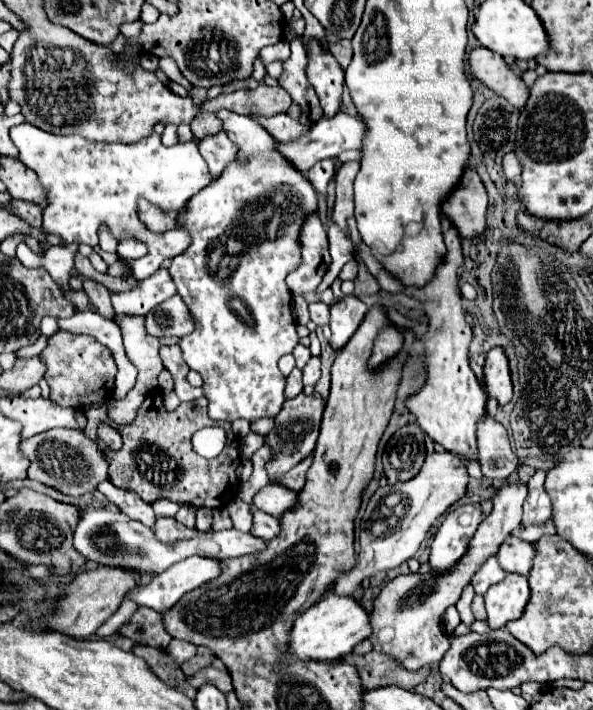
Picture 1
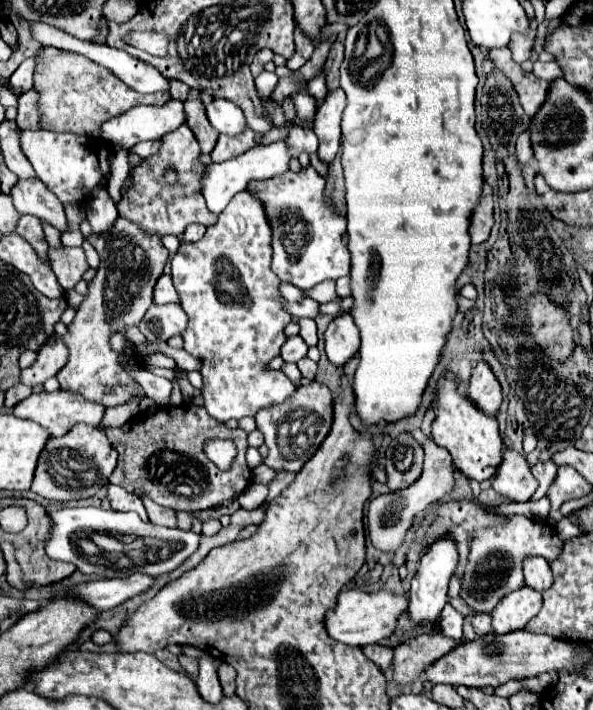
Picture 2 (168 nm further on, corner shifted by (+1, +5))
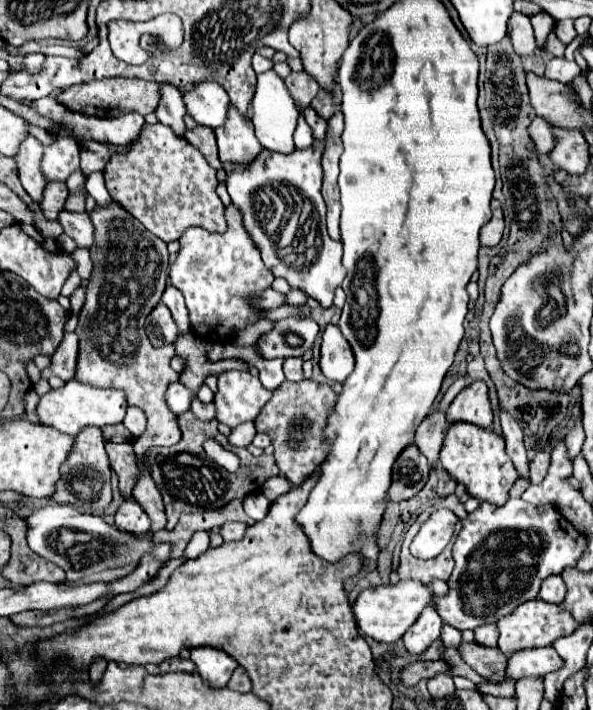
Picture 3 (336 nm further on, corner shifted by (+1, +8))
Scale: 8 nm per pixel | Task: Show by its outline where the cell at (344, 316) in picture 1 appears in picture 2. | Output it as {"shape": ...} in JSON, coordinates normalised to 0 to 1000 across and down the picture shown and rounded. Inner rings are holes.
{"shape":[[[590,441],[563,446],[546,469],[546,477],[550,477],[550,503],[573,520],[604,497],[607,489],[607,469]]]}

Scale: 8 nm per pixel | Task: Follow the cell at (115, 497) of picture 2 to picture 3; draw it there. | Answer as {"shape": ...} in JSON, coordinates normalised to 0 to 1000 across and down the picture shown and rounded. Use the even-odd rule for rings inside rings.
{"shape":[[[209,704],[199,713],[192,732],[196,732],[199,744],[212,746],[212,749],[250,749],[253,746],[250,724],[226,704]]]}

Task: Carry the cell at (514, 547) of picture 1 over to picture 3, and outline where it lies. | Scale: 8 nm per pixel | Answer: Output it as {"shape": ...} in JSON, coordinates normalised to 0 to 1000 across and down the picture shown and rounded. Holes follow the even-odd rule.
{"shape":[[[941,808],[934,811],[924,811],[914,825],[911,825],[911,834],[907,839],[921,848],[931,848],[931,851],[944,851],[944,845],[951,845],[951,820]]]}

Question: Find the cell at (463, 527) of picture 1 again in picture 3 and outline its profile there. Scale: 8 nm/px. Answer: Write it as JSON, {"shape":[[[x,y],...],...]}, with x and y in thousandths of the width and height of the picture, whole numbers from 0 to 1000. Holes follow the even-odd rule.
{"shape":[[[722,851],[678,899],[685,915],[695,921],[715,918],[742,896],[742,885],[745,885],[745,870],[739,868],[735,856]]]}

